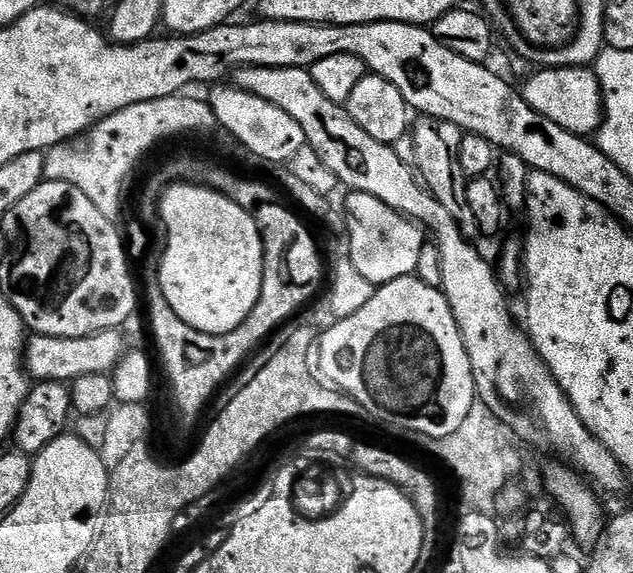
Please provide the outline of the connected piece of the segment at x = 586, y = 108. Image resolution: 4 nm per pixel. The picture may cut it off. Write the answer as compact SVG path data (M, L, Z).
M561 66L558 68L539 68L522 83L523 99L545 120L561 124L565 132L591 136L599 129L603 119L603 97L600 94L599 80L594 69L586 66Z

